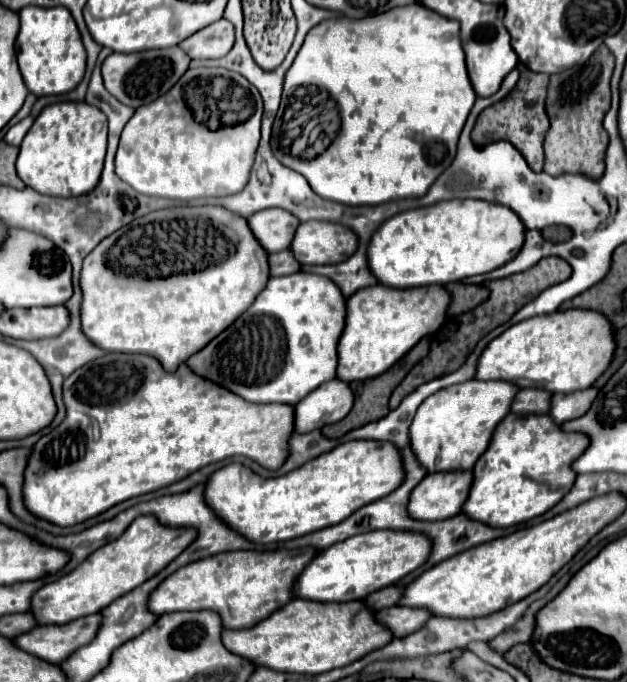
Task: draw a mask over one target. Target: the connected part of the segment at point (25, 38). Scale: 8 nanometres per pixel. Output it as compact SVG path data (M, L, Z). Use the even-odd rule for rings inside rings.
M22 8L20 32L16 38L16 60L24 78L26 88L36 96L64 94L74 90L84 78L86 50L80 40L80 32L72 14L64 8Z

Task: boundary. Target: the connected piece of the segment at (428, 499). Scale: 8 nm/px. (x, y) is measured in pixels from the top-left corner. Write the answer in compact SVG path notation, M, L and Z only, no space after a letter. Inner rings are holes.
M438 472L424 476L408 500L408 516L438 522L460 512L472 484L472 472Z

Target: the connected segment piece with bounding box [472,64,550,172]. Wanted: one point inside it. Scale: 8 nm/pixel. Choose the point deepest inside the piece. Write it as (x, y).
(520, 118)

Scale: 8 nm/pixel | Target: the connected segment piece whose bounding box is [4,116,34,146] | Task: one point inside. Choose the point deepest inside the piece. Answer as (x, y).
(15, 135)

